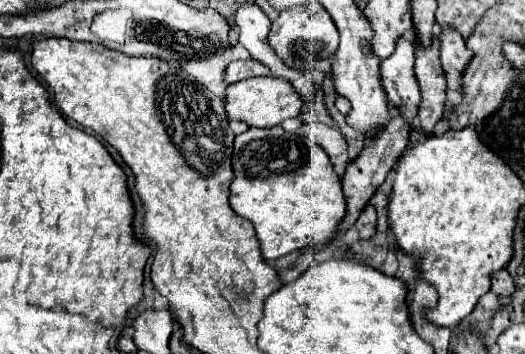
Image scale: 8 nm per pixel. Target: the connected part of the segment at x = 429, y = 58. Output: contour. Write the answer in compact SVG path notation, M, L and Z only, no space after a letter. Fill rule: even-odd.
M417 37L413 39L415 43L415 77L419 81L421 89L421 105L419 105L419 121L421 127L427 133L433 133L435 123L443 117L445 113L445 73L441 73L441 63L439 63L439 45L437 37L433 37L431 45L421 49L417 45Z

